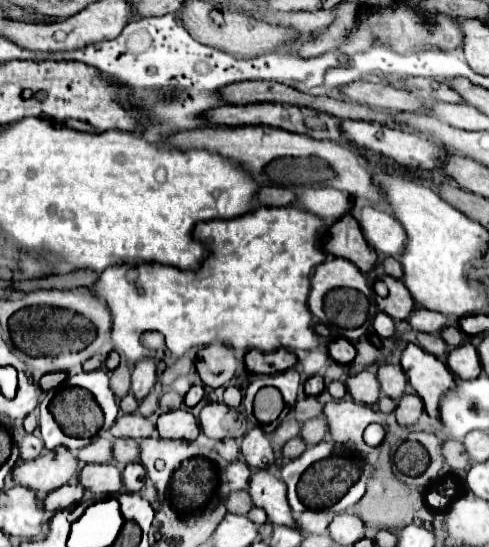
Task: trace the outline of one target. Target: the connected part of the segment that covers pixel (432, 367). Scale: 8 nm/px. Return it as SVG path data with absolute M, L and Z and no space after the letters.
M408 344L402 352L402 370L406 372L410 386L424 400L426 414L430 418L438 418L442 396L456 386L456 376L452 370L416 344Z

